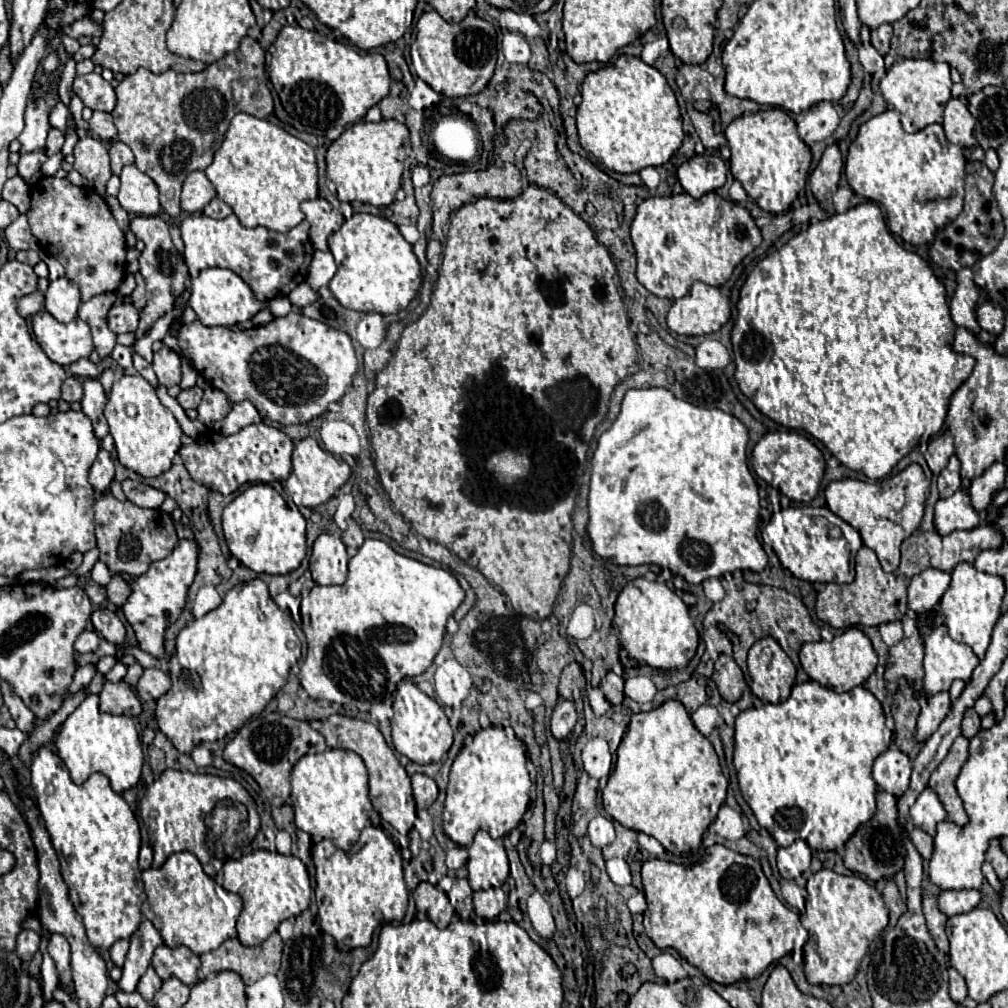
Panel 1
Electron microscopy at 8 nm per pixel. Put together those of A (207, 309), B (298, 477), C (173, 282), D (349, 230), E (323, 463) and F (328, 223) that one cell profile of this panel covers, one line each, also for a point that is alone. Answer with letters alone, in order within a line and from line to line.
A
B E
C
D
F

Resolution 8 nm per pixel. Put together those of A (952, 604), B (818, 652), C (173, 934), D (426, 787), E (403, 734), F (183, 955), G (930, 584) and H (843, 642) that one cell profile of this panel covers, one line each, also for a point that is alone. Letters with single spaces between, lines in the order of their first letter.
A
B H
C
D
E
F
G

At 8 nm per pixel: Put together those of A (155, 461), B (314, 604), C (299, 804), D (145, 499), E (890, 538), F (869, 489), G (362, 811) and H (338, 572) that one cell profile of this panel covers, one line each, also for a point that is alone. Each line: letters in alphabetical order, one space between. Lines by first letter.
A
B
C G
D
E F
H

